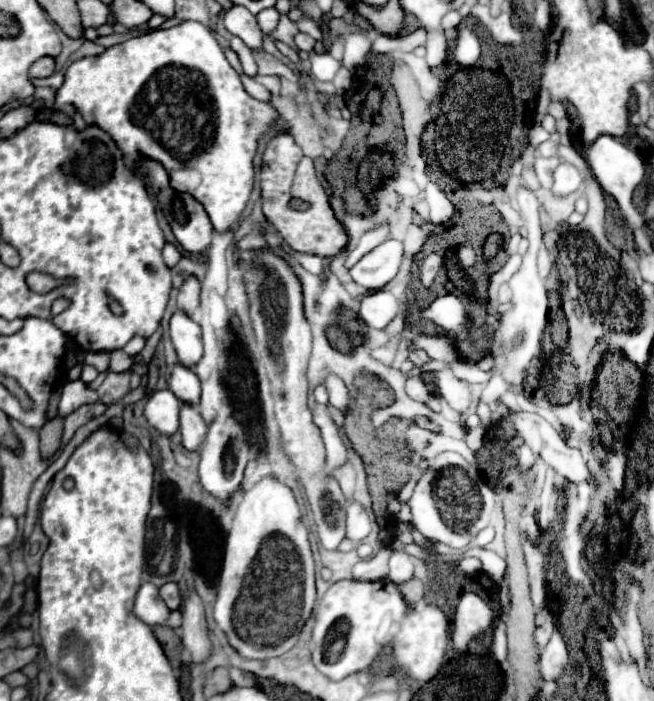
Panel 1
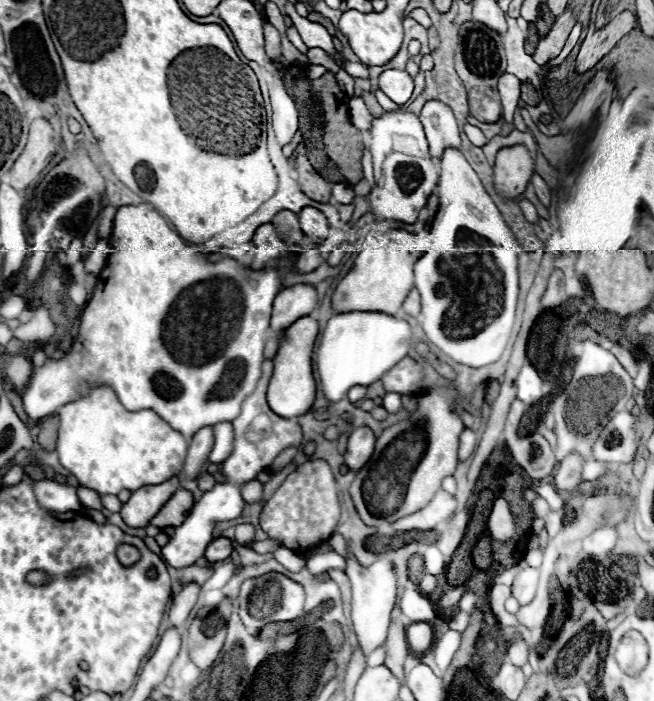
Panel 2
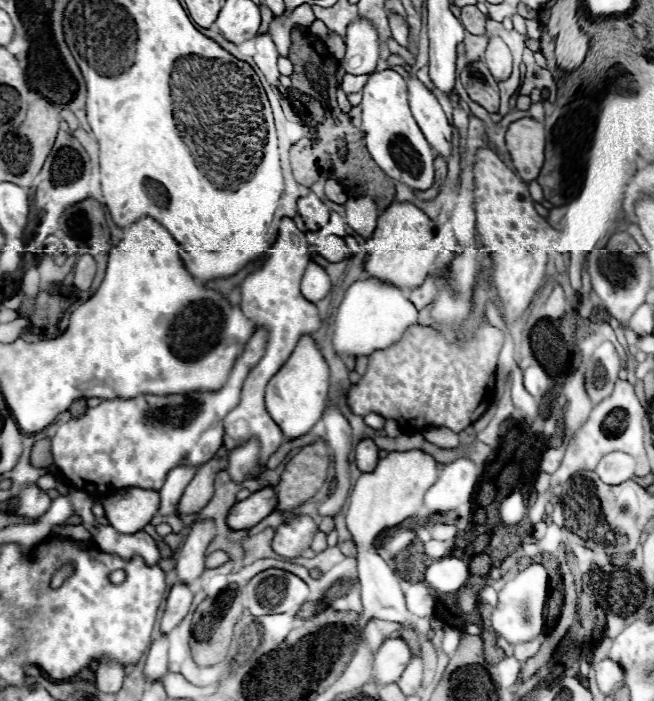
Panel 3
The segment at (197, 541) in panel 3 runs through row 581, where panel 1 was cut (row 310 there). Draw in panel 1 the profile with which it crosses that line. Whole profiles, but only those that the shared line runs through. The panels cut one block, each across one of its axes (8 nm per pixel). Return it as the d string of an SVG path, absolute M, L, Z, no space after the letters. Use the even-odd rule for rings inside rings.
M192 276L178 290L178 310L192 316L192 312L200 306L200 282Z

